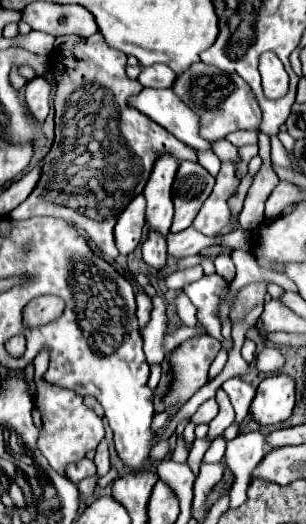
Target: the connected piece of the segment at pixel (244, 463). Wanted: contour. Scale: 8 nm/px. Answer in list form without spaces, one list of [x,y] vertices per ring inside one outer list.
[[[242,432],[226,446],[226,462],[232,468],[236,480],[230,492],[230,508],[238,508],[246,500],[246,490],[252,480],[254,468],[262,462],[262,456],[270,452],[264,432]]]

